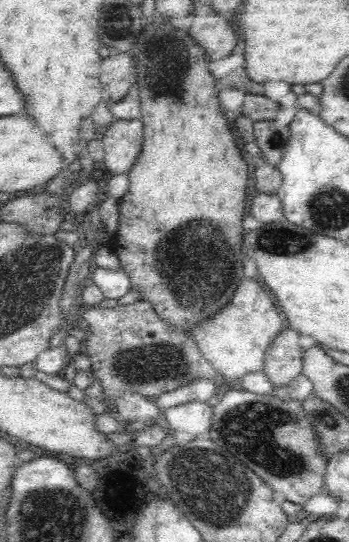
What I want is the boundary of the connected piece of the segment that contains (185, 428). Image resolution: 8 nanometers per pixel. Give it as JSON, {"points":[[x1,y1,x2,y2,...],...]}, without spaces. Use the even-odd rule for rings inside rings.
{"points":[[188,402,163,411,161,421,169,430,199,437,210,430,213,409,206,402]]}

